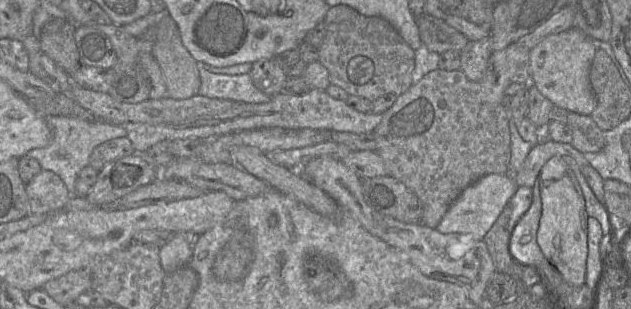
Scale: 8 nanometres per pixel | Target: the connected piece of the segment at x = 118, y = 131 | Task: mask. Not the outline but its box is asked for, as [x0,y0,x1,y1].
[26,116,127,197]

